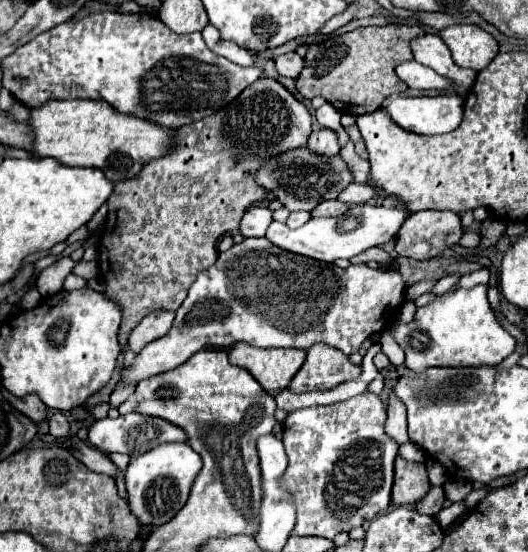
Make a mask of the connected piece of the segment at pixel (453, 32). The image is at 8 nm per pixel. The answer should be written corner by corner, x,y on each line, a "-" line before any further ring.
455,24
439,32
443,42
453,52
453,60
461,68
473,68
481,72
489,66
489,62
497,56
499,44
497,40
473,24

